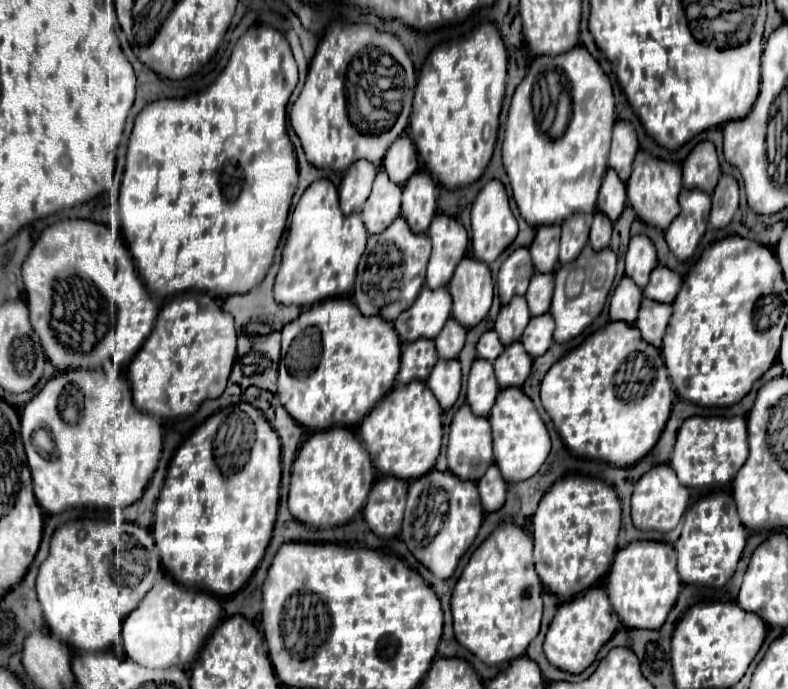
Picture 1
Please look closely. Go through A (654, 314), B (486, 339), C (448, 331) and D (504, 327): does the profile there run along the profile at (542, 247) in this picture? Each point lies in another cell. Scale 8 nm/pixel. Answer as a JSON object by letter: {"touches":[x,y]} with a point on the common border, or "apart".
{"A":"apart","B":"apart","C":"apart","D":"apart"}

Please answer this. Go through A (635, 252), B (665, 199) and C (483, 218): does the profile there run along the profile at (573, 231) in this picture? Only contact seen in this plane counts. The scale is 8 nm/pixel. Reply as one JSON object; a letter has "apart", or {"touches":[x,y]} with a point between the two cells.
{"A":"apart","B":"apart","C":"apart"}

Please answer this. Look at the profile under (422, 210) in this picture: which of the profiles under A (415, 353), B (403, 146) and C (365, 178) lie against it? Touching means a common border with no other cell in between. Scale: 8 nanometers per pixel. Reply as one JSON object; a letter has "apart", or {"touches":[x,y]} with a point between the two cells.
{"A":"apart","B":{"touches":[411,175]},"C":"apart"}

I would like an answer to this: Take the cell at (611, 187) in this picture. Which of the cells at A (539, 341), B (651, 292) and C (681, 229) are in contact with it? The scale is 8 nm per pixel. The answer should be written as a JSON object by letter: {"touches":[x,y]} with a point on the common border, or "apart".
{"A":"apart","B":"apart","C":"apart"}

